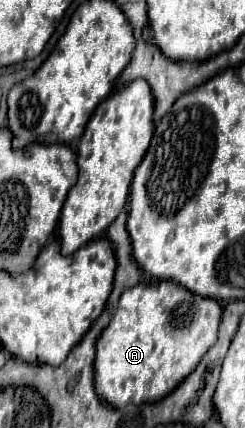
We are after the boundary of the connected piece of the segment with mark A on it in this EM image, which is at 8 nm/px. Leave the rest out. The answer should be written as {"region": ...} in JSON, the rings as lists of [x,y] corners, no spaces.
{"region":[[[146,281],[130,287],[122,293],[118,309],[96,341],[94,379],[98,397],[116,409],[124,409],[128,403],[154,403],[174,391],[200,363],[208,349],[216,343],[216,333],[222,317],[222,305],[216,299],[200,297],[182,289],[174,281]]]}

